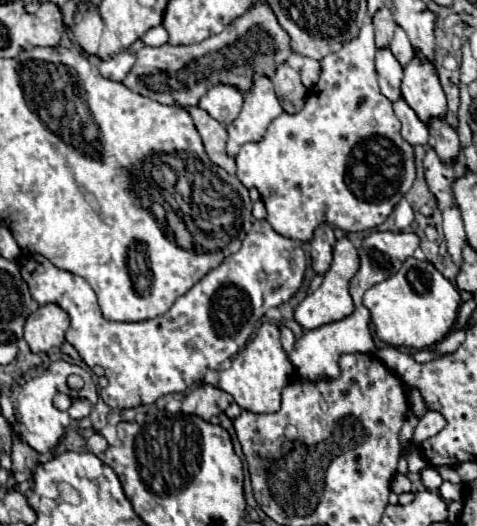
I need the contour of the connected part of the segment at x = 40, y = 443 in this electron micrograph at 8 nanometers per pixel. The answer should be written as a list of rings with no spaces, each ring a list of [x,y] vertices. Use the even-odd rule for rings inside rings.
[[[64,360],[52,362],[40,376],[30,378],[30,380],[22,386],[22,390],[20,390],[20,394],[18,394],[18,416],[20,416],[20,420],[22,420],[22,424],[24,424],[24,434],[28,434],[24,440],[26,440],[28,446],[30,446],[32,450],[36,450],[38,454],[46,454],[46,452],[50,452],[52,448],[56,448],[58,442],[62,440],[66,428],[68,428],[70,422],[72,422],[70,416],[68,416],[68,412],[60,412],[58,408],[54,408],[52,398],[54,398],[58,392],[62,392],[62,394],[66,394],[66,396],[84,396],[84,398],[88,398],[92,404],[96,404],[96,400],[98,400],[98,392],[96,392],[96,386],[94,386],[94,382],[92,382],[92,376],[90,376],[84,368],[74,366],[74,364],[70,364],[70,362],[64,362]],[[70,374],[82,374],[82,378],[84,378],[84,382],[86,382],[82,390],[70,390],[70,388],[68,388],[66,378],[68,378]]]

